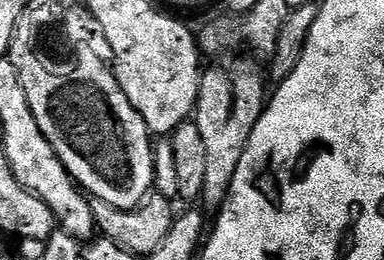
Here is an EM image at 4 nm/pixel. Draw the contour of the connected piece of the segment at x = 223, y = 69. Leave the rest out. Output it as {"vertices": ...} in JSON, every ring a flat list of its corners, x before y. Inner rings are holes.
{"vertices":[[230,55,226,62,223,65,214,65,205,70,202,74,202,86,200,87,200,91,198,92,198,108,194,110,192,114,192,119,197,125,200,127,200,135,204,138,204,152,208,154,208,172,204,175,204,191,201,195,201,202,206,203,205,208,211,211,217,211,222,208,222,204,226,202,226,196,228,195,228,191,232,187,232,175,236,175,236,167,240,167,240,159,244,156,244,151,248,147,248,139,252,139,252,131,256,127,256,123,260,119,260,115,263,111,265,111,266,106,268,104,268,89,266,93,266,81,267,78,264,76,264,69,257,65,256,62,253,61,255,58,253,56,250,57,236,57,240,55]]}

